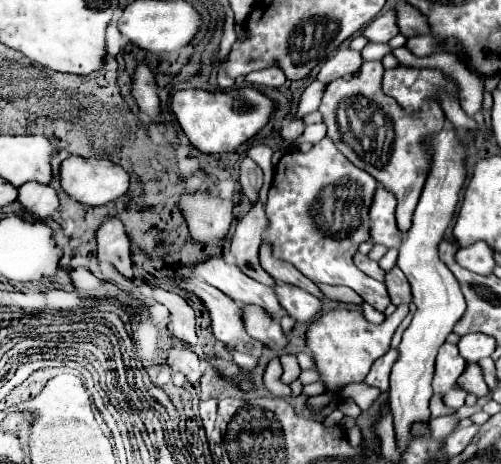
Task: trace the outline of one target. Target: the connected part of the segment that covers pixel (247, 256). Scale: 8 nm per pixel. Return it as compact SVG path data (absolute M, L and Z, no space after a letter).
M257 199L257 203L251 207L251 211L237 223L237 229L231 239L231 255L235 257L237 267L247 277L251 277L263 285L275 287L277 281L259 265L259 257L257 257L259 242L262 242L262 232L267 223L264 206Z

